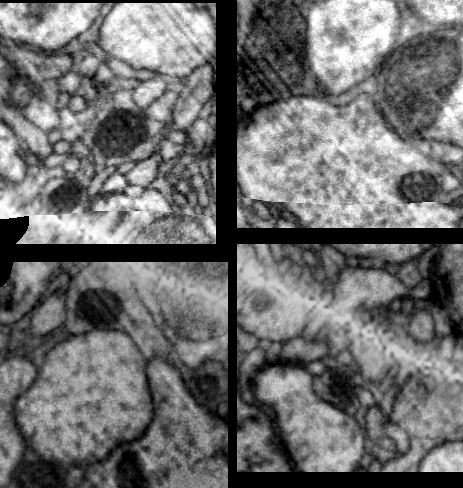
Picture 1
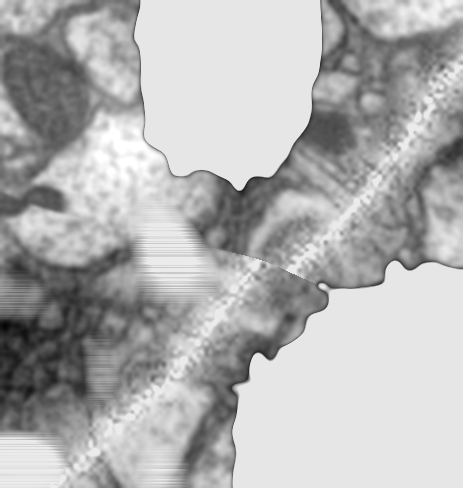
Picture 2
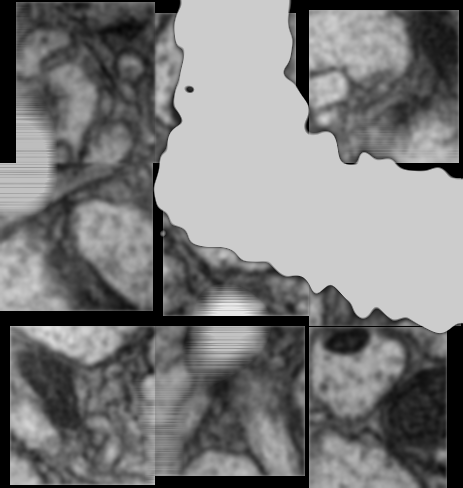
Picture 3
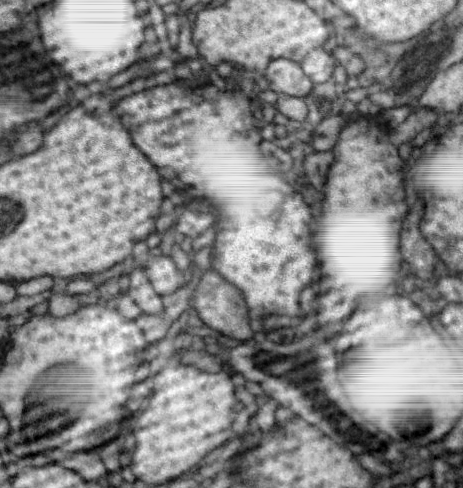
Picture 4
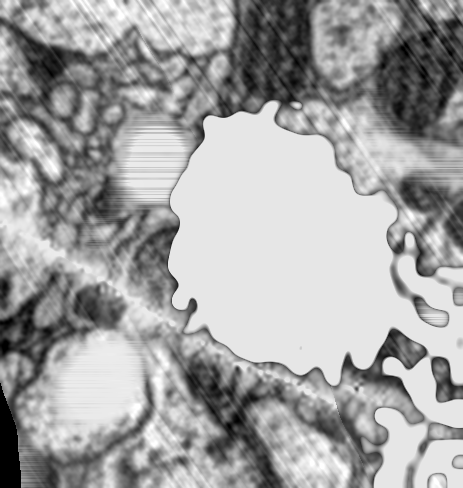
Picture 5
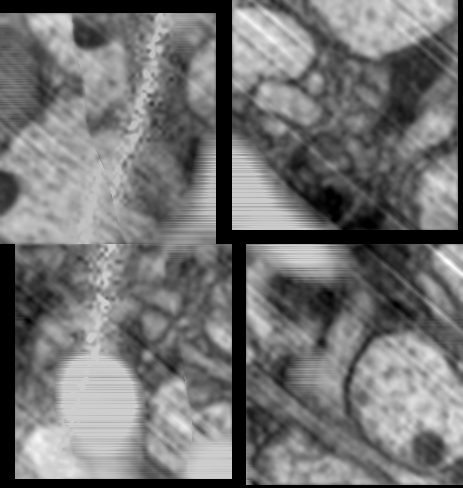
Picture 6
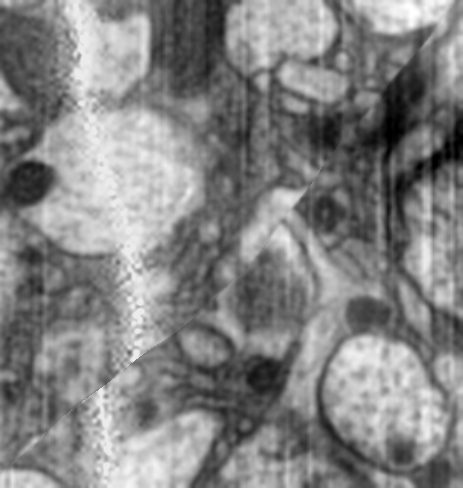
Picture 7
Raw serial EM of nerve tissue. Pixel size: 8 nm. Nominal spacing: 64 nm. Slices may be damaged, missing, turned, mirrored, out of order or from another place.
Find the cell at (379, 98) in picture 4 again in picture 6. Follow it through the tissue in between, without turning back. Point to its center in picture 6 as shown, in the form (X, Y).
(358, 124)

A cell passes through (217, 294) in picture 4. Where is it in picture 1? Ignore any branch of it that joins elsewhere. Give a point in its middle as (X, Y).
(274, 318)

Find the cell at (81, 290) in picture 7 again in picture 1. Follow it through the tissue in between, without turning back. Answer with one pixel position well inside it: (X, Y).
(422, 325)

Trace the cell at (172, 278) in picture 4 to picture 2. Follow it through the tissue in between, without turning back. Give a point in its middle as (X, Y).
(123, 282)

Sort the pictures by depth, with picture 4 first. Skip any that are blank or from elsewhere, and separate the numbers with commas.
4, 3, 6, 7, 2, 5, 1

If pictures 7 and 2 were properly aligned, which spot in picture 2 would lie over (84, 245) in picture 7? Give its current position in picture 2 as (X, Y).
(62, 257)

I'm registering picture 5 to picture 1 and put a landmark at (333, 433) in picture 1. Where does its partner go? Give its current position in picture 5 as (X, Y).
(322, 464)

